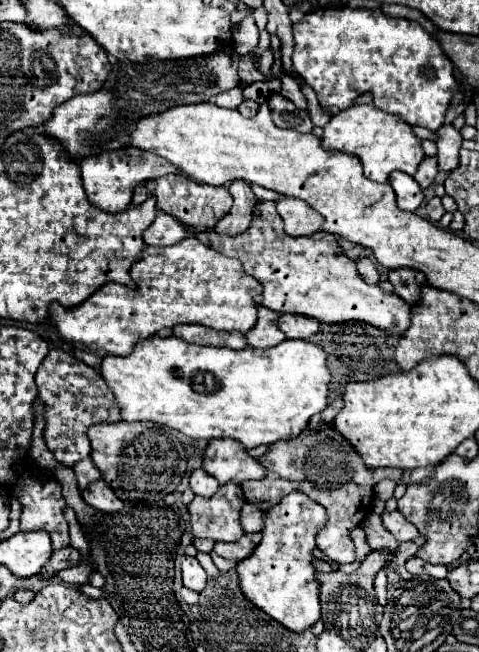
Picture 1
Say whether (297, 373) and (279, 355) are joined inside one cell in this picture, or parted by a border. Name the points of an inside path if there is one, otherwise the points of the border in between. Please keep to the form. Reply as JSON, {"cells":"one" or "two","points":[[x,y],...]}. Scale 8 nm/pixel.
{"cells":"one","points":[[285,364]]}

